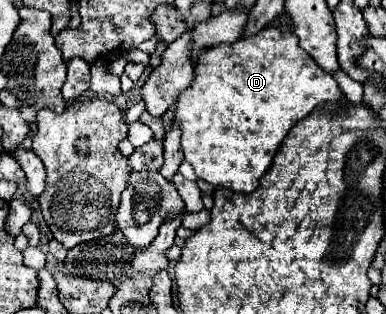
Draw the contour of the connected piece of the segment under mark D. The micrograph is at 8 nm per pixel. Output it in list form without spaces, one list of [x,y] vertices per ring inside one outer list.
[[[265,27],[253,37],[243,37],[229,45],[215,45],[199,55],[193,83],[179,95],[175,103],[175,117],[181,123],[181,145],[185,159],[193,165],[199,179],[213,189],[231,189],[239,193],[253,193],[259,177],[271,167],[273,155],[283,143],[291,127],[311,115],[317,107],[343,101],[343,91],[337,81],[323,71],[297,43],[291,31]]]

